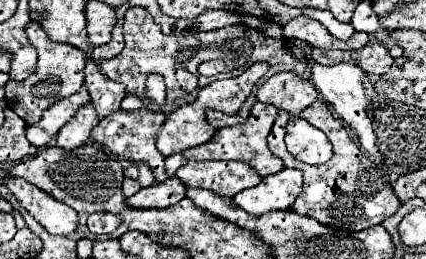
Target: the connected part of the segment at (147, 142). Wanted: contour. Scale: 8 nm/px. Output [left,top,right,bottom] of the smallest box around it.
[91,109,167,183]

